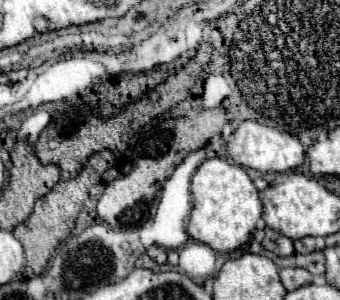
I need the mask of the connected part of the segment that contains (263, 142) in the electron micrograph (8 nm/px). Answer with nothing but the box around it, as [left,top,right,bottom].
[227,121,305,173]

